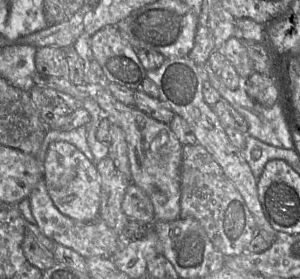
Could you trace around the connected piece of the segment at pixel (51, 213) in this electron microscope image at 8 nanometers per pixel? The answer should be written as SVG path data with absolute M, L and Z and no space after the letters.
M40 180L28 197L35 224L40 231L55 243L64 245L84 258L102 257L111 259L120 247L120 240L107 224L97 217L90 222L80 222L61 214L54 206L45 183Z

